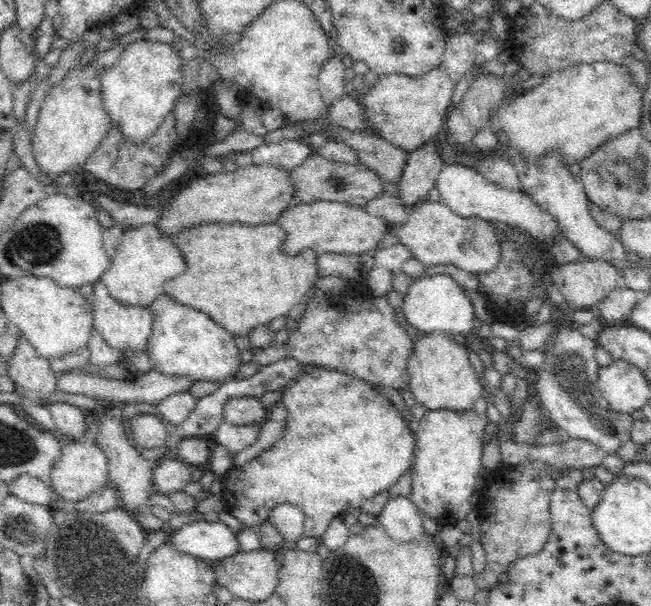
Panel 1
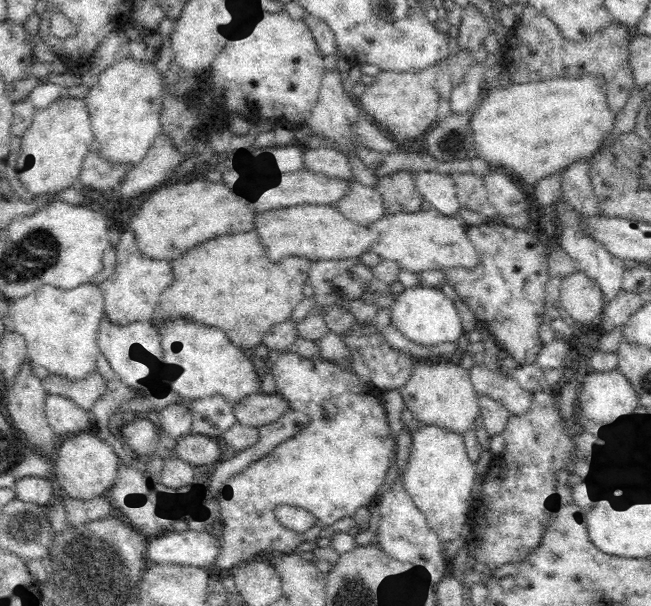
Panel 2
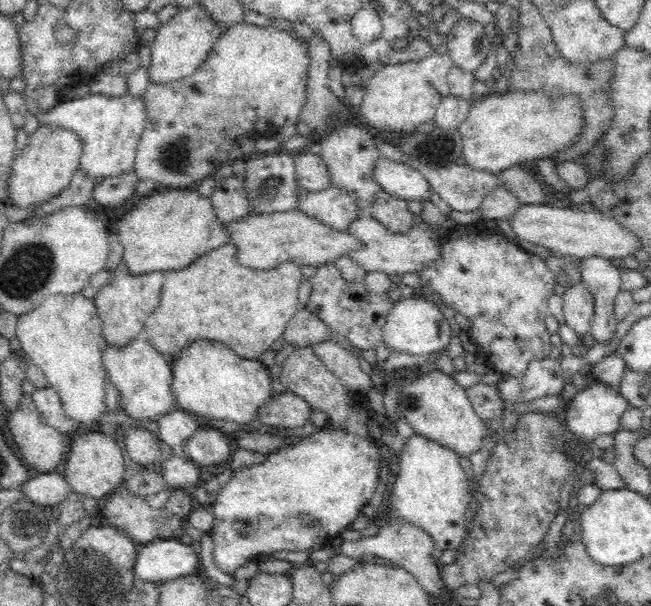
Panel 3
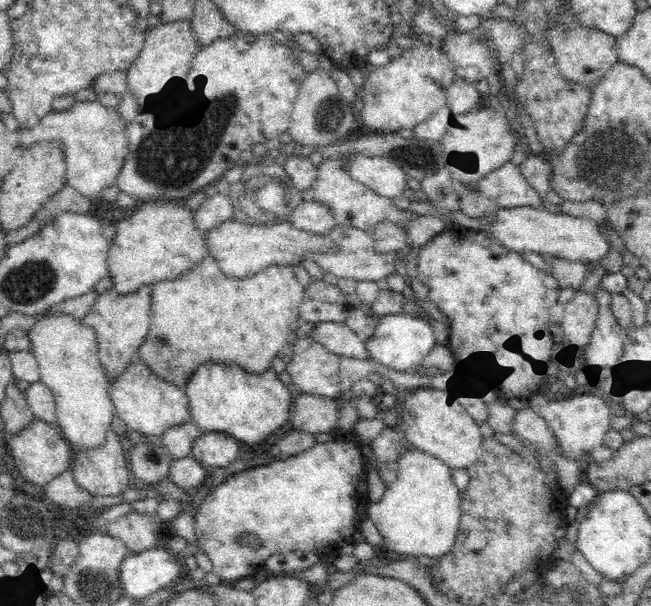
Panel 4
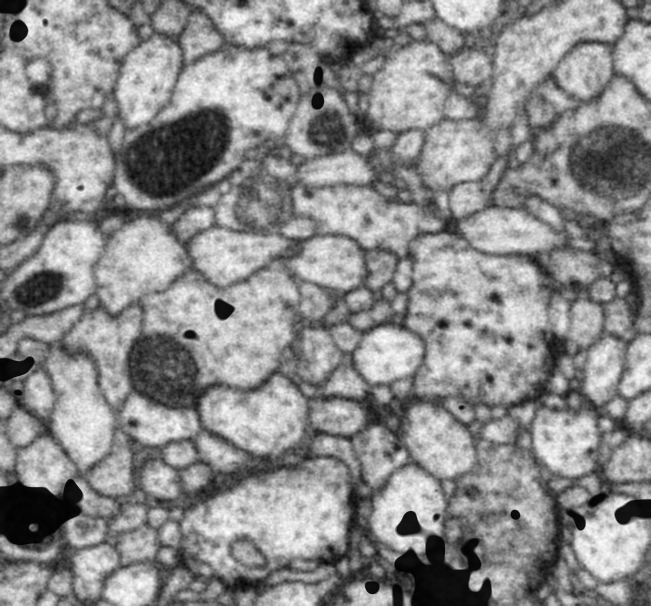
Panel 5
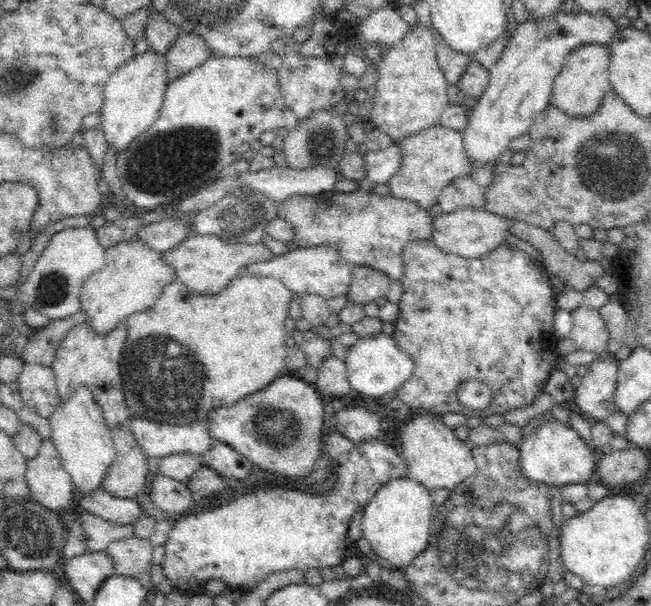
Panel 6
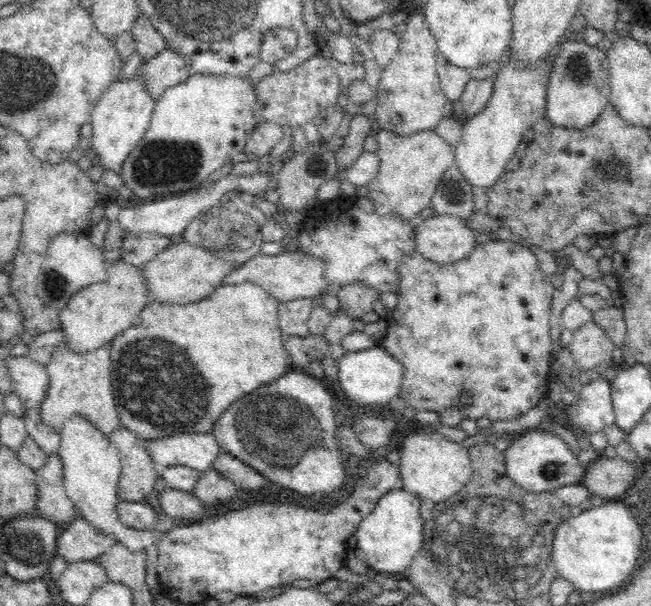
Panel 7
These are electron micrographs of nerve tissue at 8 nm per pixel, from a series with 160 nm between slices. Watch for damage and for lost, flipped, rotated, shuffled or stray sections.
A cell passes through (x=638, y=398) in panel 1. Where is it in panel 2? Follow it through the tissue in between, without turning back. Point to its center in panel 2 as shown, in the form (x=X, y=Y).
(x=605, y=398)

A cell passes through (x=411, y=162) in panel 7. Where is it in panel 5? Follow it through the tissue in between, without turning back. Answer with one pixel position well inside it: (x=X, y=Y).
(x=455, y=152)

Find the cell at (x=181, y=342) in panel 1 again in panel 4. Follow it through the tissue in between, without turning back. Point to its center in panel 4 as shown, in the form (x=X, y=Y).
(x=223, y=398)

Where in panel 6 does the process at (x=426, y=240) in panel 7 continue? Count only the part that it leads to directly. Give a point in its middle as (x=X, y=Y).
(x=467, y=233)

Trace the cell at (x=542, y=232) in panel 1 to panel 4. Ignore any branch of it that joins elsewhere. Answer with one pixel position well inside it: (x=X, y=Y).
(x=376, y=173)

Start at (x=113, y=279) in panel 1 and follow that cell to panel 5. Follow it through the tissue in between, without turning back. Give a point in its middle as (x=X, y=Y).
(x=109, y=340)

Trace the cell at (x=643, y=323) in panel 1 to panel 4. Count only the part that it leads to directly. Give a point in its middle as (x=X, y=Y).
(x=646, y=352)

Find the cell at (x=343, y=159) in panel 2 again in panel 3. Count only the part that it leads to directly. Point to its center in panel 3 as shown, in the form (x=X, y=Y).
(x=313, y=175)

